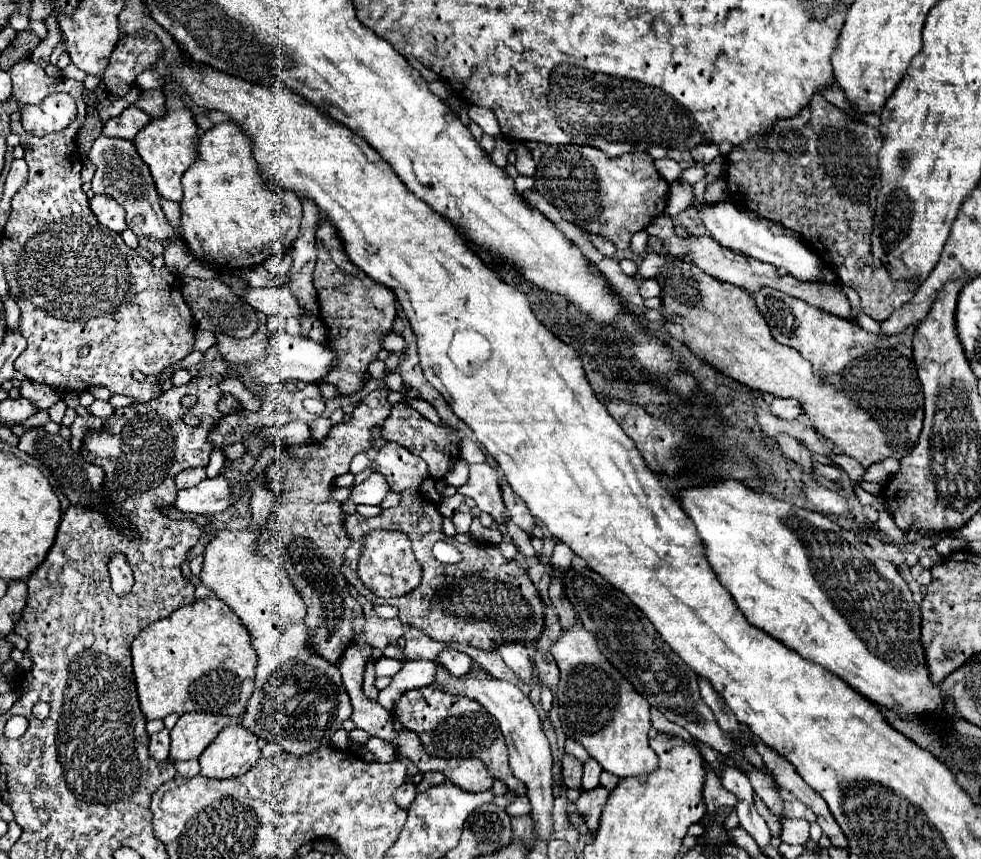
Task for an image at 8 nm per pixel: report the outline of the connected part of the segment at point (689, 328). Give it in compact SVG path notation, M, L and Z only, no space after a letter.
M692 261L668 263L656 279L662 287L666 315L674 323L680 323L684 327L686 345L692 351L696 351L706 363L712 363L724 375L740 381L748 389L760 391L764 395L774 395L774 397L798 399L798 403L802 403L802 413L810 419L816 433L828 439L836 447L836 451L856 459L858 463L862 463L862 467L878 463L886 457L902 459L912 451L922 429L924 395L922 395L920 379L916 375L910 347L896 345L888 349L870 351L854 359L842 373L820 379L812 373L812 365L798 351L774 341L774 337L770 335L770 327L766 325L764 317L758 313L758 307L752 295L744 287L722 283L706 275Z

